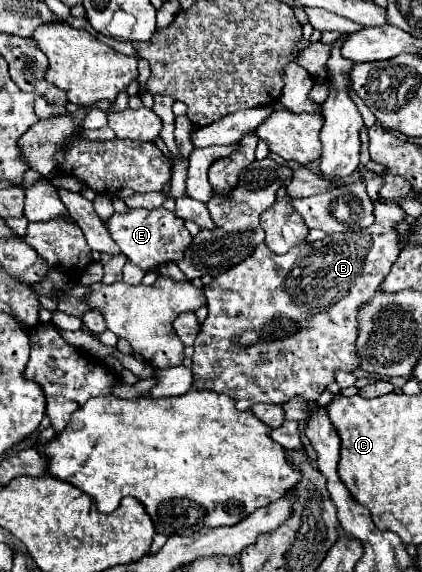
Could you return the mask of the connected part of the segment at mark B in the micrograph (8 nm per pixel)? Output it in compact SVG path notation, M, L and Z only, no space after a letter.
M376 201L376 209L374 209L376 221L374 225L370 225L368 229L356 231L356 233L336 233L336 235L326 235L322 241L314 241L314 243L302 243L294 249L290 249L284 255L276 255L272 253L264 243L260 243L256 247L256 251L244 259L240 265L234 265L232 269L216 275L212 279L212 283L208 283L204 287L204 295L208 301L208 317L202 323L202 331L194 341L194 355L192 355L192 377L194 377L194 387L196 389L210 389L216 393L224 393L228 397L234 399L236 409L240 411L248 411L252 405L256 403L278 403L282 405L284 401L292 399L292 397L304 397L306 401L316 401L320 397L320 393L334 383L334 373L336 371L348 371L354 373L356 371L356 363L360 363L354 357L354 343L356 343L356 309L364 303L370 301L376 293L376 289L380 287L380 283L384 281L384 277L388 275L390 267L394 265L400 249L398 249L398 233L396 233L396 223L400 223L406 213L396 205L396 203L380 203Z

